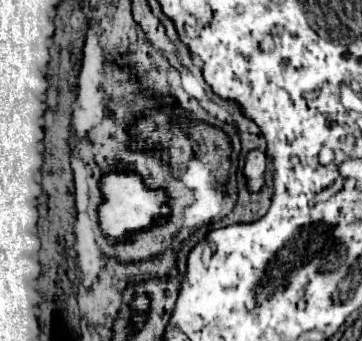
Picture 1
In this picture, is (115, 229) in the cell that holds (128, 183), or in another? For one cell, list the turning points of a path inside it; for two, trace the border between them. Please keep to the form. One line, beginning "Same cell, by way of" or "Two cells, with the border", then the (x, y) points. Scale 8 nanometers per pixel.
Same cell, by way of (124, 206)

